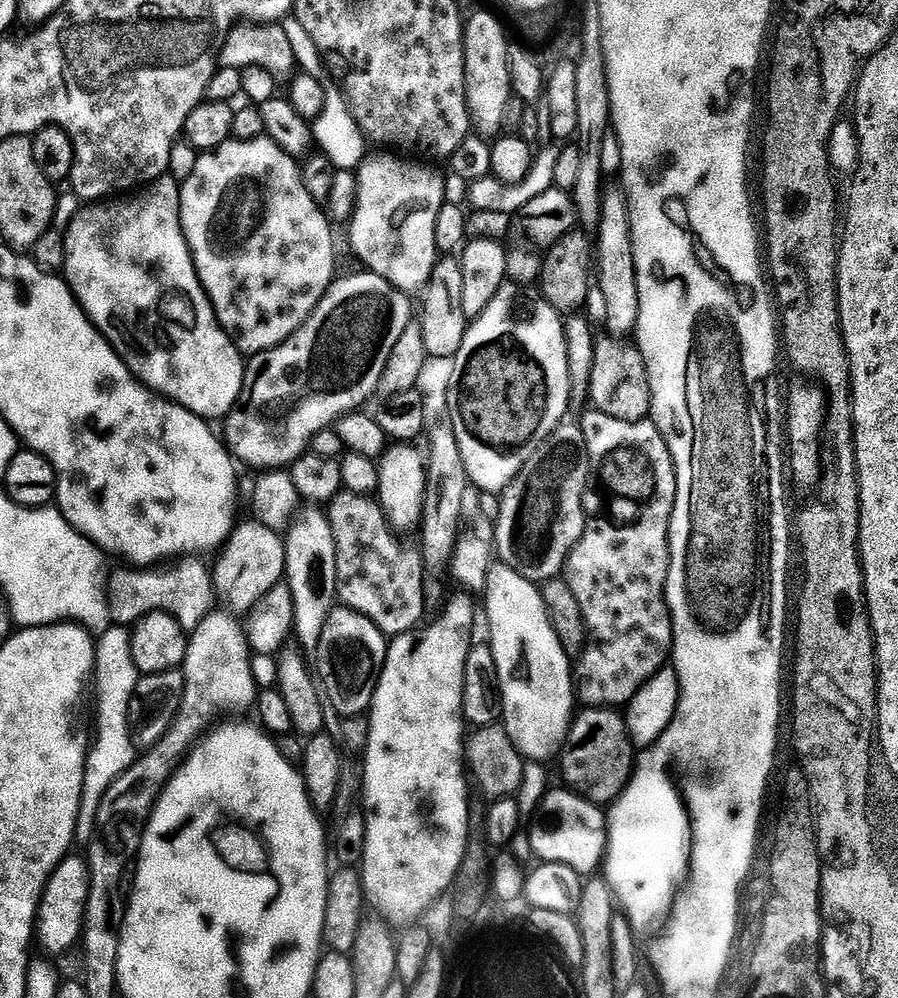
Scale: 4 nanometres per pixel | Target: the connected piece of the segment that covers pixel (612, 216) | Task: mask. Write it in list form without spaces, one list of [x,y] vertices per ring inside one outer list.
[[[609,187],[603,193],[602,222],[598,226],[600,240],[595,241],[594,252],[598,257],[598,287],[607,301],[609,318],[606,328],[612,334],[628,334],[640,323],[640,295],[636,281],[634,266],[634,250],[632,249],[632,223],[628,198],[623,187]]]

